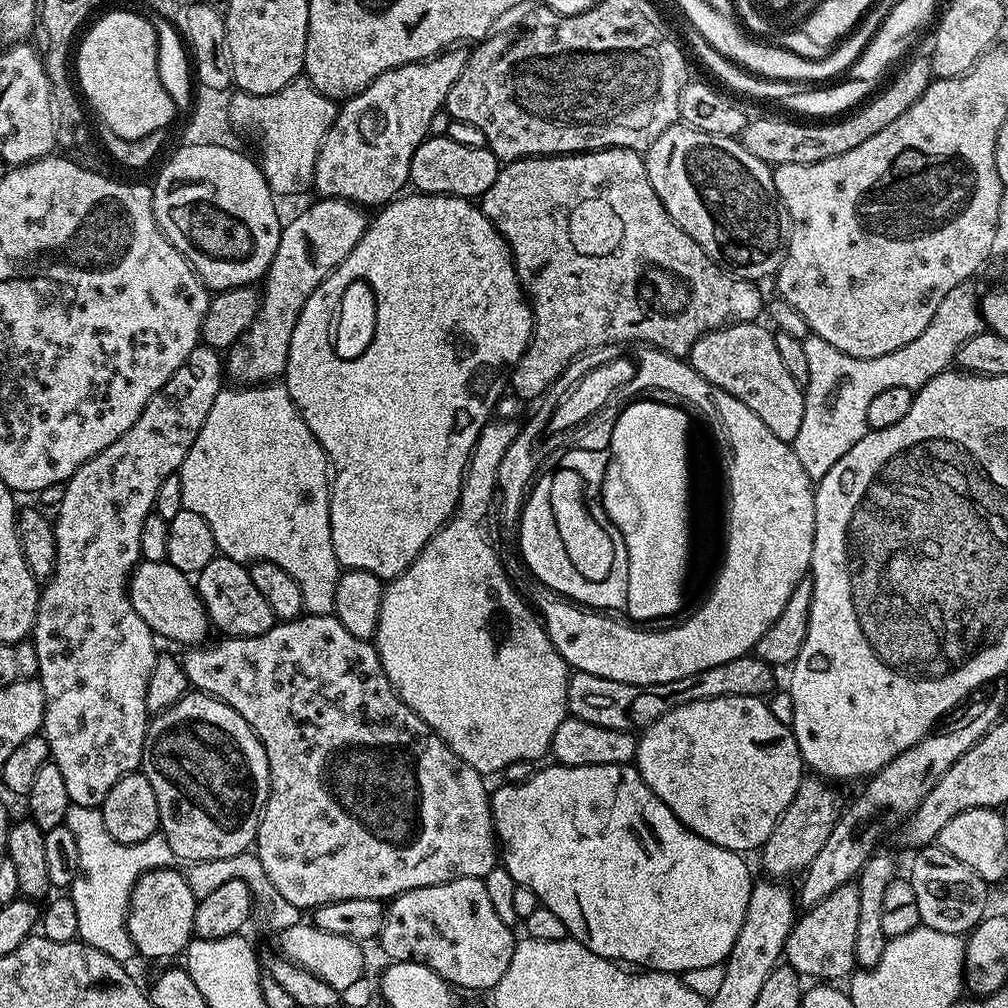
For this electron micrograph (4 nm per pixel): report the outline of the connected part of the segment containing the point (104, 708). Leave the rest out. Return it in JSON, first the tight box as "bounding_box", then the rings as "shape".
{"bounding_box":[30,342,226,808],"shape":[[[203,342],[197,344],[194,350],[190,350],[190,358],[186,358],[186,362],[182,362],[182,366],[178,366],[178,370],[174,370],[174,374],[166,382],[166,386],[162,386],[162,390],[158,390],[158,394],[154,394],[154,398],[150,398],[150,402],[146,402],[142,414],[138,414],[138,422],[134,422],[134,426],[130,426],[130,430],[126,430],[126,434],[122,434],[122,438],[118,438],[118,442],[110,442],[110,446],[106,446],[106,450],[102,450],[94,458],[86,461],[62,488],[64,497],[60,500],[60,509],[57,510],[56,516],[54,515],[56,565],[54,574],[42,588],[36,611],[36,624],[32,628],[30,643],[35,646],[38,654],[38,670],[40,671],[38,679],[44,695],[42,735],[45,742],[48,743],[51,763],[58,766],[58,771],[61,772],[62,779],[66,782],[66,794],[69,801],[78,806],[99,808],[104,803],[106,794],[110,794],[114,782],[118,782],[123,776],[129,776],[130,773],[140,768],[144,739],[150,723],[150,709],[146,706],[146,682],[150,682],[150,670],[154,670],[158,647],[156,648],[157,641],[154,639],[154,633],[150,630],[150,626],[146,626],[146,622],[142,622],[142,618],[136,613],[130,602],[128,577],[131,576],[132,569],[142,559],[140,554],[142,526],[146,522],[148,513],[153,511],[158,486],[162,486],[162,482],[166,482],[168,476],[179,473],[190,446],[194,446],[194,438],[198,438],[198,430],[202,430],[202,422],[206,422],[206,414],[210,414],[210,406],[214,406],[214,398],[220,393],[222,387],[220,379],[225,379],[226,376],[226,364],[222,356],[220,360],[220,356],[221,353],[217,349],[211,348],[210,345]]]}

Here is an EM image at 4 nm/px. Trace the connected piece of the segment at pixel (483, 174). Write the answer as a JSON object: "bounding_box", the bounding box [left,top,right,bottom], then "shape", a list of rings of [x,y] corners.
{"bounding_box":[410,135,502,198],"shape":[[[429,135],[414,150],[414,158],[410,158],[411,187],[417,193],[430,196],[462,196],[479,198],[490,186],[494,186],[494,178],[498,178],[502,167],[501,161],[486,146],[475,148],[472,144],[463,144],[460,140],[451,140],[448,136]]]}

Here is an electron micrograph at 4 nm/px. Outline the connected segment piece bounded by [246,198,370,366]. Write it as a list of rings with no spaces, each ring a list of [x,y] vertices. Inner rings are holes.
[[[327,198],[317,199],[317,204],[312,204],[309,208],[304,208],[300,213],[297,214],[296,217],[293,218],[292,221],[285,223],[283,227],[280,229],[280,241],[278,242],[278,250],[274,254],[274,258],[272,259],[272,264],[268,267],[268,271],[266,275],[263,277],[262,285],[264,284],[264,288],[262,287],[262,291],[260,292],[260,309],[258,310],[258,314],[254,318],[254,322],[252,325],[248,327],[248,331],[246,333],[246,347],[250,350],[250,358],[256,361],[257,365],[264,366],[264,364],[272,364],[276,359],[281,357],[286,358],[290,354],[290,338],[292,337],[291,327],[285,326],[285,328],[280,328],[284,324],[284,320],[288,320],[287,323],[289,325],[294,325],[298,322],[298,314],[302,310],[302,306],[306,302],[306,298],[310,298],[310,294],[314,294],[314,290],[327,278],[331,272],[335,272],[336,267],[339,266],[342,261],[350,254],[350,250],[354,250],[354,246],[358,246],[358,242],[362,238],[362,234],[368,228],[370,223],[369,217],[366,215],[364,217],[365,209],[361,207],[359,204],[352,204],[348,200],[330,200]]]

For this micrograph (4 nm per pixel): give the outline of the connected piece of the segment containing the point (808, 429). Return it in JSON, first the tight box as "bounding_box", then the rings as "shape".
{"bounding_box":[791,286,982,482],"shape":[[[961,286],[950,290],[950,294],[942,298],[938,314],[934,314],[930,326],[926,326],[921,336],[878,358],[854,358],[830,346],[826,338],[811,334],[803,340],[810,382],[803,389],[802,426],[798,429],[798,438],[792,440],[791,446],[798,454],[798,462],[802,462],[802,470],[806,470],[812,481],[819,482],[830,470],[830,466],[834,466],[834,462],[838,462],[838,458],[842,458],[850,446],[857,444],[869,432],[866,409],[875,396],[882,394],[882,390],[890,390],[894,386],[918,390],[938,374],[953,367],[960,347],[982,330],[978,296],[970,289]]]}

